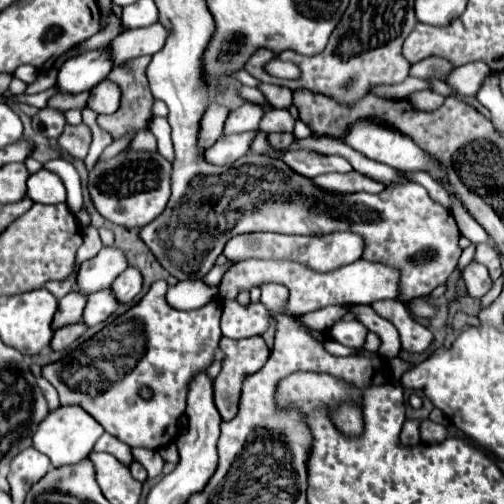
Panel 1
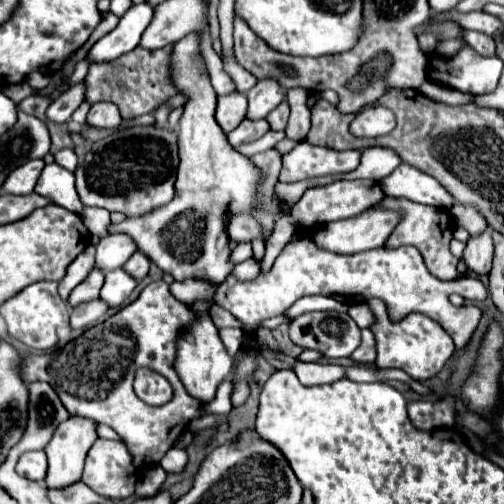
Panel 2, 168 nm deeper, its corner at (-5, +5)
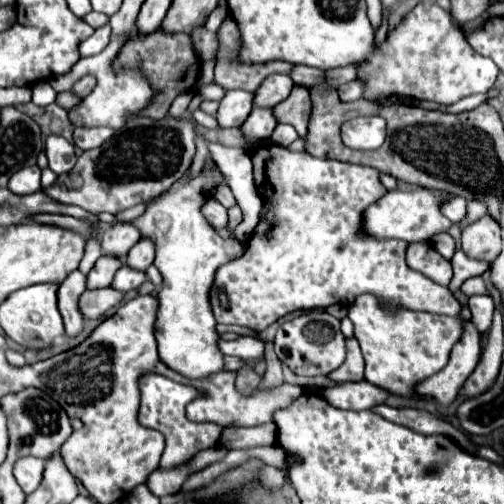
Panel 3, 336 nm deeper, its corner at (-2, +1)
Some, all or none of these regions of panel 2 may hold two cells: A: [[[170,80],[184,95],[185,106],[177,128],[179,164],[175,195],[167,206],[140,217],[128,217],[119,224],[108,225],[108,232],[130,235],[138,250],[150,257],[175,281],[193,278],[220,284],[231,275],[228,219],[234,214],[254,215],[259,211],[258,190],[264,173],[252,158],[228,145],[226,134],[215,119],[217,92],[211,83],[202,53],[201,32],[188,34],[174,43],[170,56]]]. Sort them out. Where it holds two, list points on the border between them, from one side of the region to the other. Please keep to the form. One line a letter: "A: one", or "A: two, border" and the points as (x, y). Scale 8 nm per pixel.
A: one

